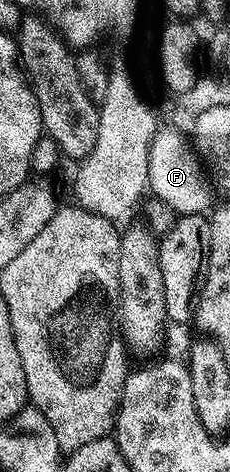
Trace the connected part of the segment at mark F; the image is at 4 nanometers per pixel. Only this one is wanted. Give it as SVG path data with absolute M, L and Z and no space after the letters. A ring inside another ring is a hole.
M172 128L164 129L160 129L151 142L150 193L169 204L179 216L210 211L213 206L213 203L211 204L212 183L205 173L204 163L193 149L188 135L180 134Z

